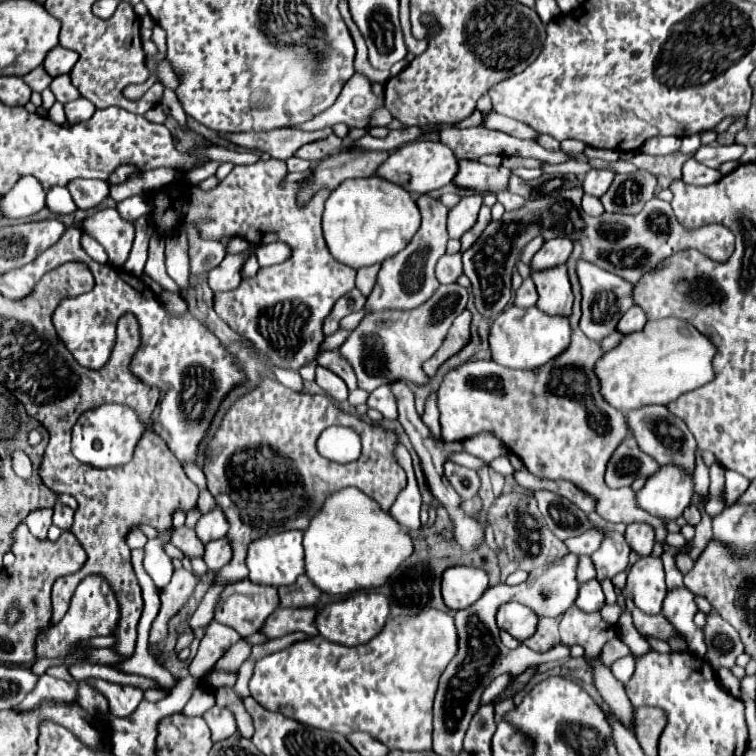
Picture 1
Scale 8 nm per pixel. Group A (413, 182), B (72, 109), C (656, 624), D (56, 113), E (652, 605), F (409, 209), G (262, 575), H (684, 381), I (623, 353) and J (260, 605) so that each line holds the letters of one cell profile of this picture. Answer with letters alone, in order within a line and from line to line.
A
B
C
D
E
F
G
H I
J

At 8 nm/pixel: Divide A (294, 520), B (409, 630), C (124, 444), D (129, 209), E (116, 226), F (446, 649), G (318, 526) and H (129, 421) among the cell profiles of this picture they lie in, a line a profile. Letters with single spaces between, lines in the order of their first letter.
A
B F
C H
D
E
G

